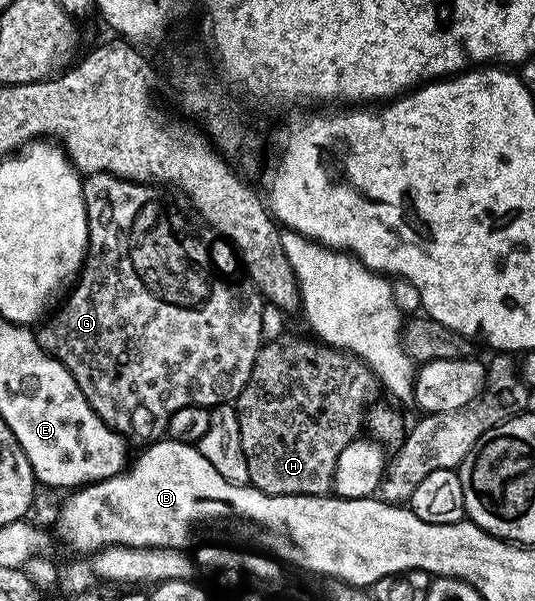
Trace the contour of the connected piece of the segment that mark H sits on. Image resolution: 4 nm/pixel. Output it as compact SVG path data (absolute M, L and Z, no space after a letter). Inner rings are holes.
M290 334L267 340L253 362L249 382L245 382L237 397L241 450L249 466L250 487L270 496L328 495L335 482L337 458L360 435L361 417L376 403L375 391L381 388L369 365L347 364L348 357L340 349L314 343ZM354 372L355 384L347 385L347 376Z

